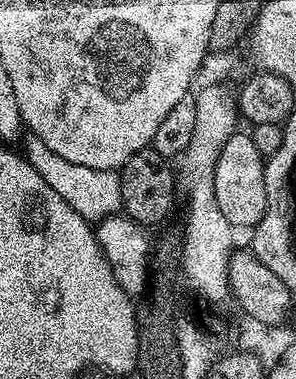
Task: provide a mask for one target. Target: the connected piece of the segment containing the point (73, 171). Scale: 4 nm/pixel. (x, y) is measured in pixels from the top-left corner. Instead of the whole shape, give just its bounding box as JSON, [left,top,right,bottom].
[22,133,122,222]

